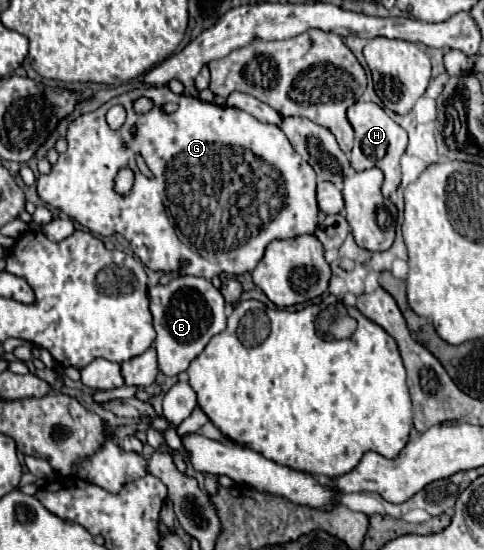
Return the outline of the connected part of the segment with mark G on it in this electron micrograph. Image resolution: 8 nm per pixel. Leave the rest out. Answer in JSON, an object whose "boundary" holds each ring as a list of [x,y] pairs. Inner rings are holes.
{"boundary":[[[168,86],[138,88],[128,94],[112,98],[110,102],[102,104],[98,110],[90,114],[82,114],[80,118],[76,118],[68,126],[66,142],[68,142],[68,150],[60,154],[58,162],[52,166],[52,172],[36,180],[40,198],[46,204],[68,214],[72,220],[80,222],[92,234],[100,234],[100,236],[112,236],[116,232],[122,234],[130,242],[132,252],[150,270],[178,272],[182,276],[186,274],[202,276],[206,280],[224,272],[226,274],[250,273],[263,258],[264,250],[272,240],[294,238],[300,234],[314,234],[316,230],[318,224],[316,172],[308,162],[304,162],[304,158],[300,158],[300,154],[292,148],[290,140],[278,126],[258,122],[256,118],[252,118],[248,112],[240,108],[202,102],[200,98],[186,96],[186,94],[178,96],[170,92]],[[142,96],[154,98],[154,106],[146,114],[138,114],[134,110],[134,100]],[[164,102],[176,102],[178,110],[168,116],[162,114],[160,106]],[[114,104],[122,104],[128,112],[126,122],[118,132],[110,130],[110,126],[104,120],[104,114]],[[122,140],[128,144],[128,148],[122,148]],[[138,154],[144,158],[146,168],[152,172],[150,178],[142,174],[140,168],[136,166]],[[122,166],[130,166],[136,174],[130,196],[126,198],[114,192],[114,176]],[[246,252],[248,252],[248,265],[236,264],[240,256]]]}

